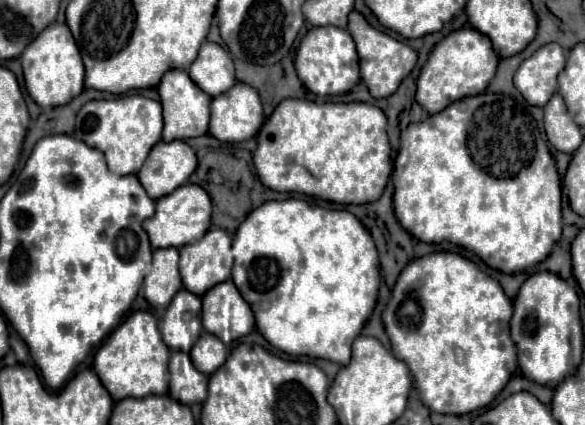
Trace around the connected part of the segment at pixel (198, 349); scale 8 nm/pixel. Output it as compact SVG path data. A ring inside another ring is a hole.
M206 331L200 335L196 345L190 351L192 363L200 373L212 375L220 365L224 365L224 359L228 357L228 347L220 343L214 335L208 335Z

